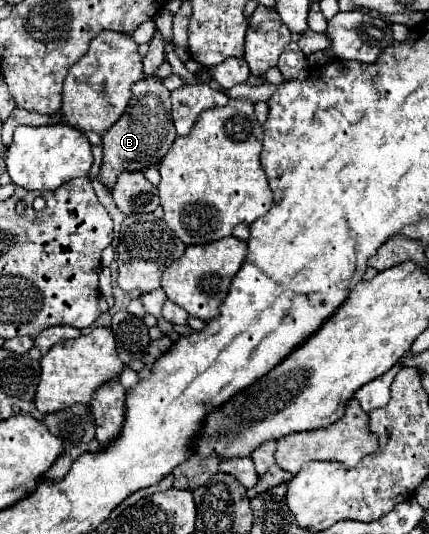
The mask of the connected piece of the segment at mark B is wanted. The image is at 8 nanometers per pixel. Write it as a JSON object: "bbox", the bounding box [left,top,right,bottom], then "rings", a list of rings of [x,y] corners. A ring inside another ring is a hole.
{"bbox":[97,78,175,192],"rings":[[[143,78],[133,88],[133,96],[123,116],[103,134],[103,166],[97,180],[111,192],[121,172],[143,172],[149,164],[159,164],[175,140],[169,90],[159,78]]]}

